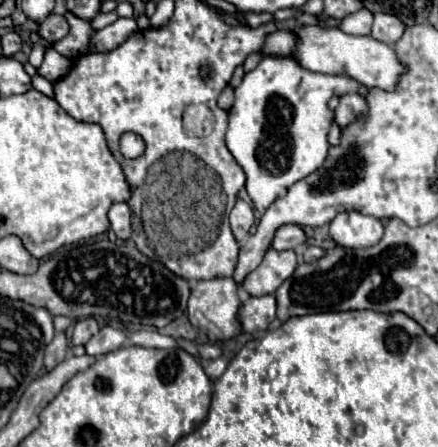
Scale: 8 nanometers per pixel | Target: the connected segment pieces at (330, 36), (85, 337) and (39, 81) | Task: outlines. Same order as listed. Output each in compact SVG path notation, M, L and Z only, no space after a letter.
M303 25L297 29L277 29L265 35L261 55L265 57L293 57L303 69L325 73L325 75L345 75L367 89L393 89L399 73L403 73L403 65L395 57L395 51L373 37L359 37L343 33L337 27L321 27L321 25Z
M93 317L81 319L81 321L77 321L77 325L75 325L71 343L73 343L73 345L85 345L97 331L99 331L99 325L97 325L97 321L95 321Z
M37 75L37 77L33 77L33 87L35 89L39 89L43 95L47 95L47 97L55 97L55 91L53 91L53 85L51 85L51 81L47 81L45 77L41 77L41 75Z

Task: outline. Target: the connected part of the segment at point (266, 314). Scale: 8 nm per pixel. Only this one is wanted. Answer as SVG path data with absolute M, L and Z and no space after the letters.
M261 295L261 297L249 297L245 303L241 303L237 321L245 333L265 331L269 323L275 319L275 297L273 295Z

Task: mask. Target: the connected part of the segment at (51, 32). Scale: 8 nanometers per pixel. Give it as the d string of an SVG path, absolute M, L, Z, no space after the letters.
M49 15L41 25L39 25L39 35L51 43L63 39L69 33L69 25L63 15Z

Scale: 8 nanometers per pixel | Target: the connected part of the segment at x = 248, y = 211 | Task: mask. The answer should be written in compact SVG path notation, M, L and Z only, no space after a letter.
M237 199L235 207L229 213L231 231L237 241L243 241L249 235L249 227L253 225L253 207L243 199Z

